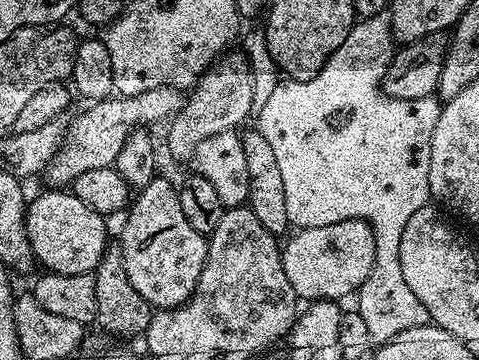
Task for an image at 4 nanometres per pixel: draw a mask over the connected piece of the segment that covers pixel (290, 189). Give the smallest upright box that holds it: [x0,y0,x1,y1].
[256,16,443,344]

